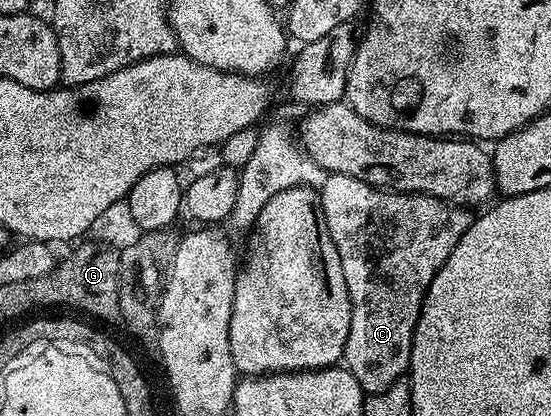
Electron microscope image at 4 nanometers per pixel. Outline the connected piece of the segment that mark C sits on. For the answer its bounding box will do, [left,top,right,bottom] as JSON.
[320,173,472,394]

